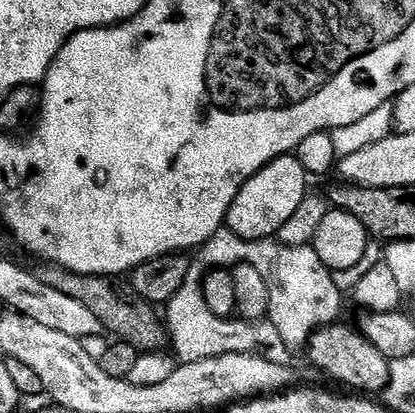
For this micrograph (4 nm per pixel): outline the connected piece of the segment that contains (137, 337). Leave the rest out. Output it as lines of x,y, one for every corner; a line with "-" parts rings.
44,266
44,269
39,269
38,275
46,286
82,302
82,306
87,306
93,312
94,318
102,322
105,333
113,332
116,335
113,337
117,341
133,344
141,353
161,351
165,347
164,343
170,340
170,332
165,321
161,317
161,321
156,317
157,309
143,302
131,304
126,297
120,296
119,290
116,289
115,279
90,274
80,276
77,272
67,272
65,268
55,266

